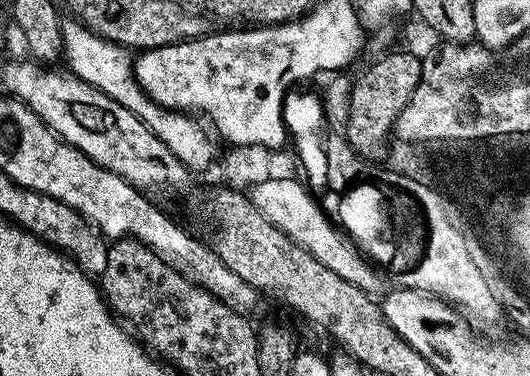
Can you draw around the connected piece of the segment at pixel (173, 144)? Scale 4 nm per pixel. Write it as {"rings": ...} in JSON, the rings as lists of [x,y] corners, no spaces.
{"rings":[[[72,19],[66,20],[62,26],[63,43],[65,44],[63,55],[68,61],[68,68],[79,79],[91,83],[99,91],[111,95],[115,103],[123,103],[127,111],[139,118],[157,138],[191,171],[204,171],[215,160],[219,151],[213,146],[211,138],[205,134],[205,129],[200,125],[196,116],[182,113],[176,109],[165,109],[147,96],[137,81],[135,72],[135,57],[124,45],[116,45],[107,39],[95,36],[91,30],[81,22]]]}

